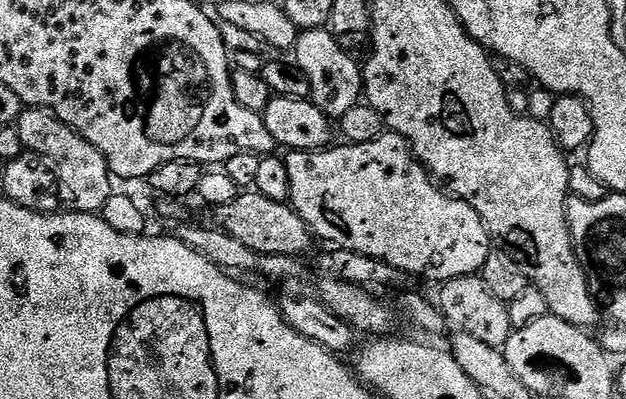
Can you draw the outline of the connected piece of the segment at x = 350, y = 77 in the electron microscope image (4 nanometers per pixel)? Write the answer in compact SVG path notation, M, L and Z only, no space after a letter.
M305 30L296 39L295 57L298 56L300 71L310 84L310 101L330 120L339 120L342 112L354 108L362 100L364 75L361 63L355 62L343 50L341 39L331 30Z

